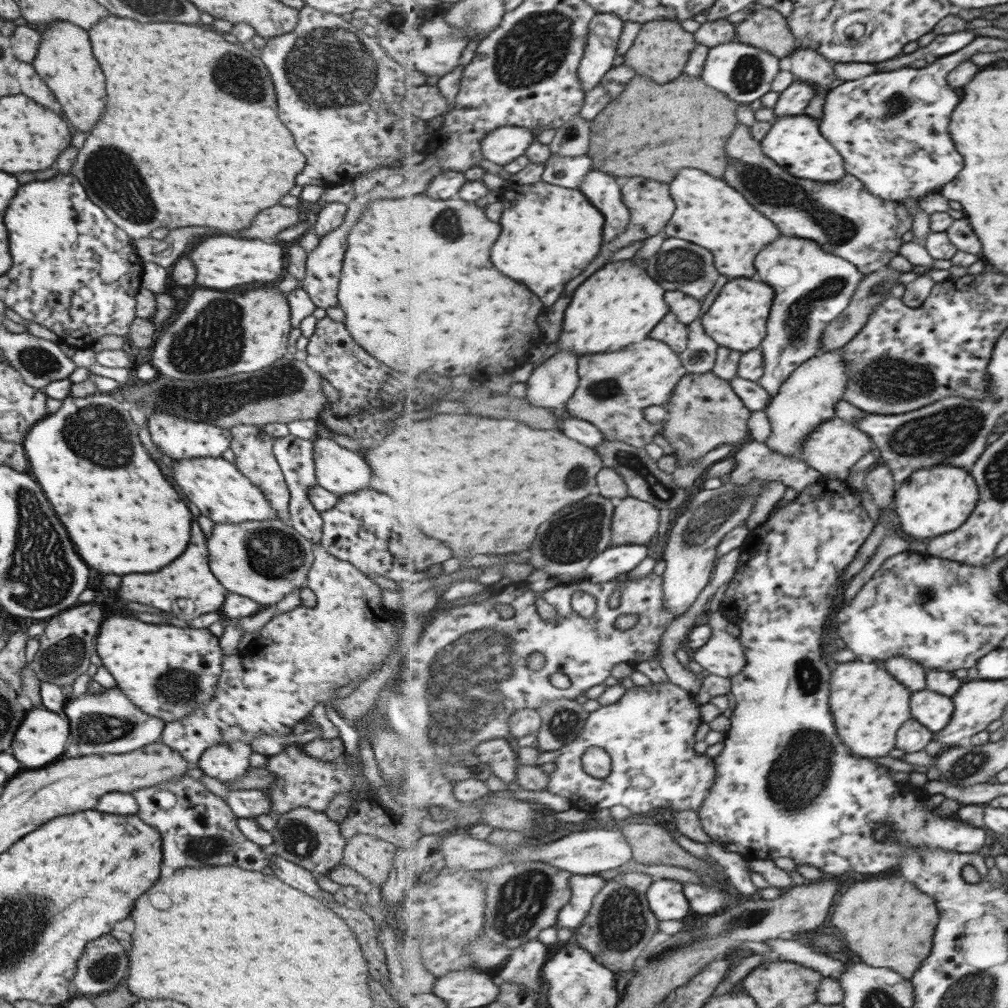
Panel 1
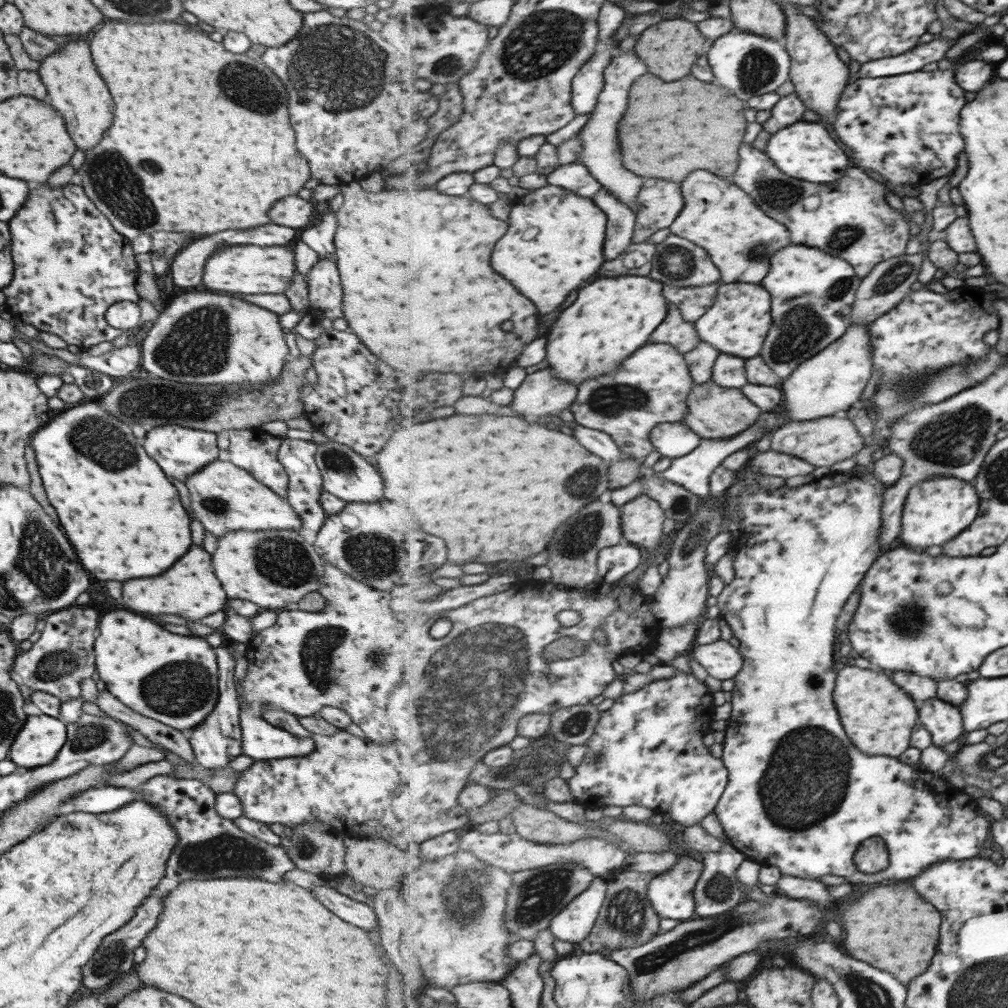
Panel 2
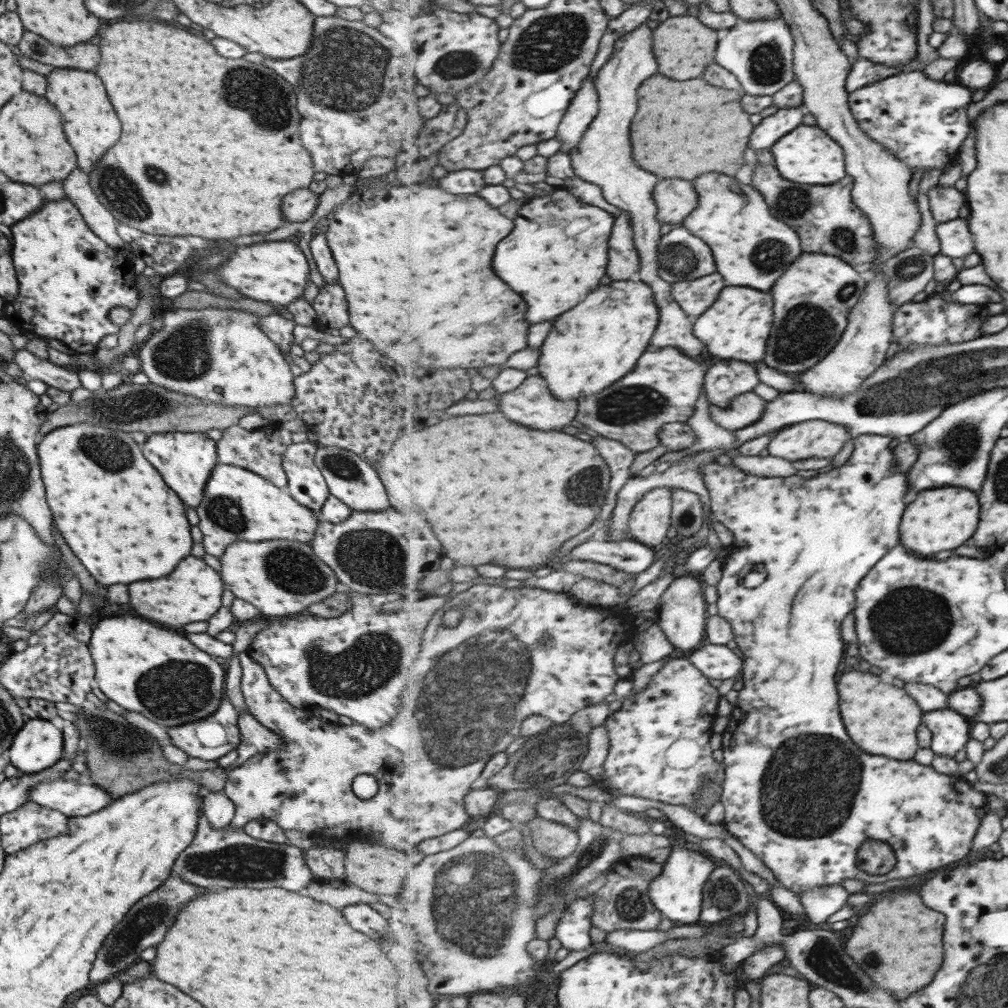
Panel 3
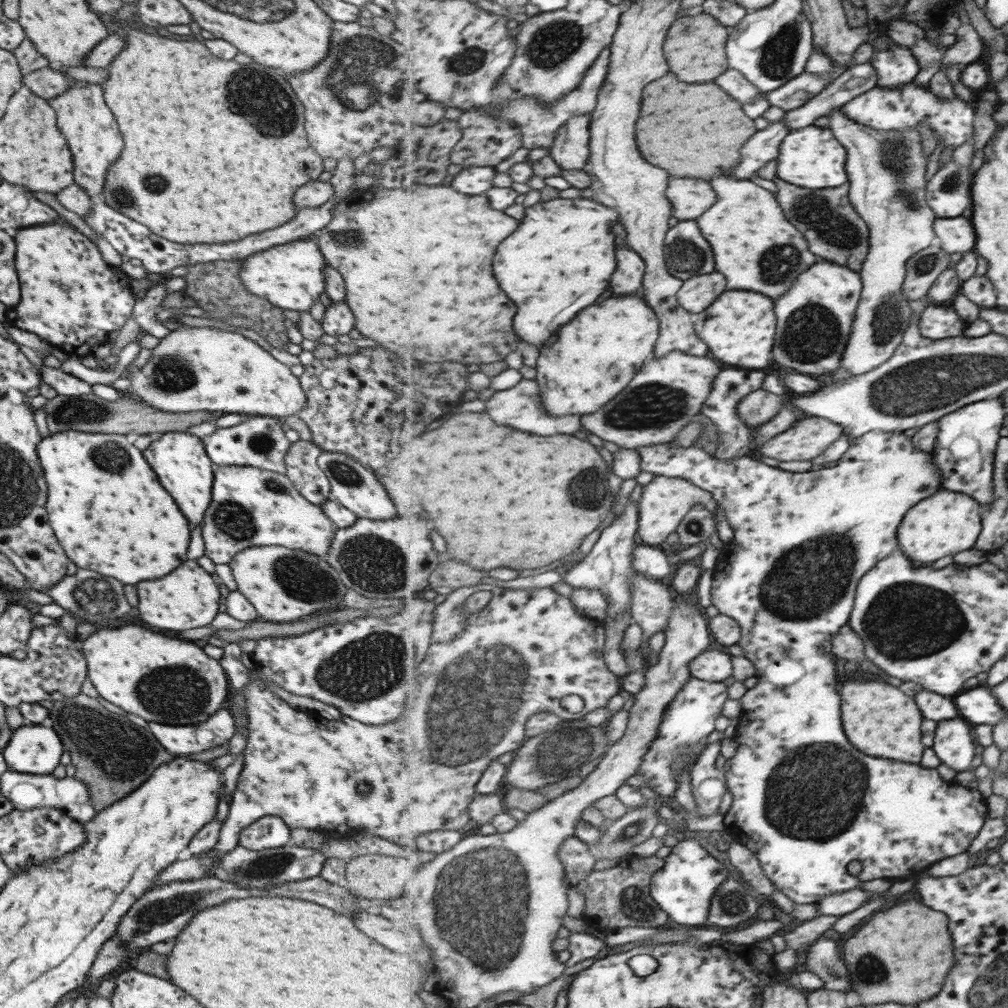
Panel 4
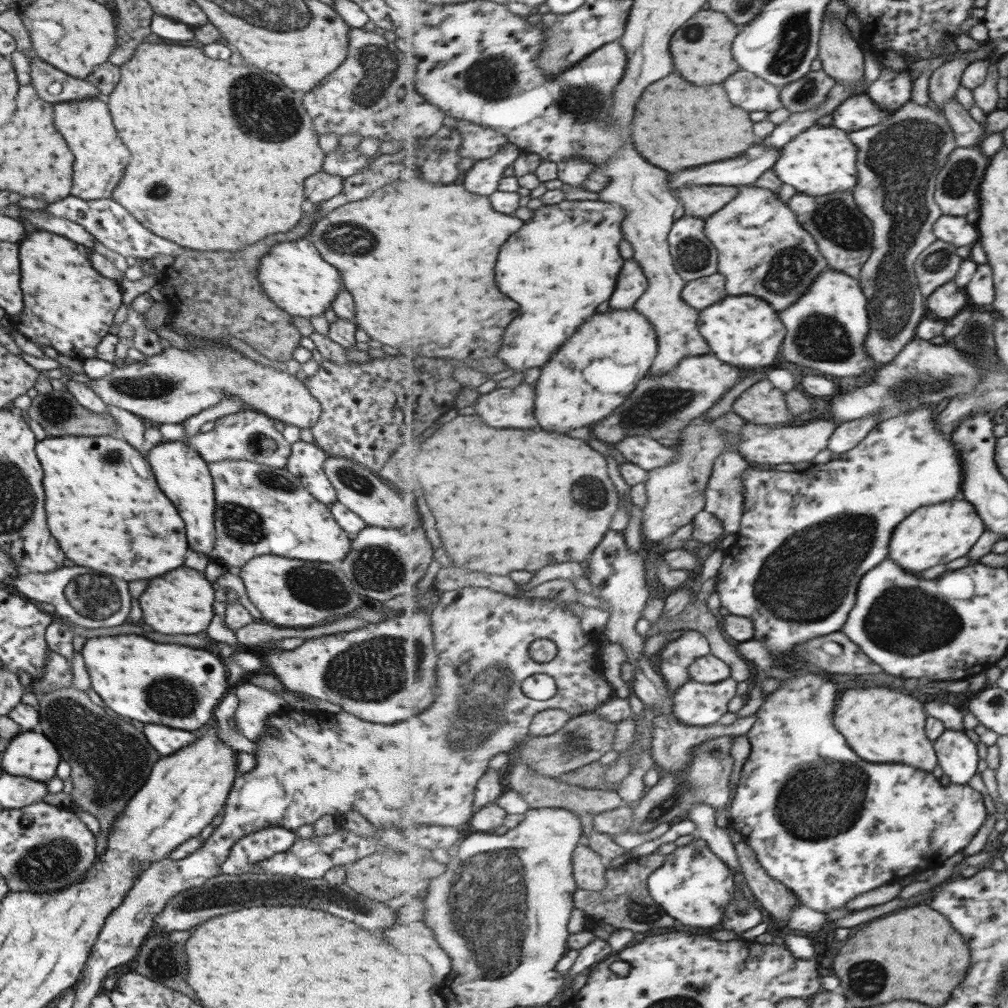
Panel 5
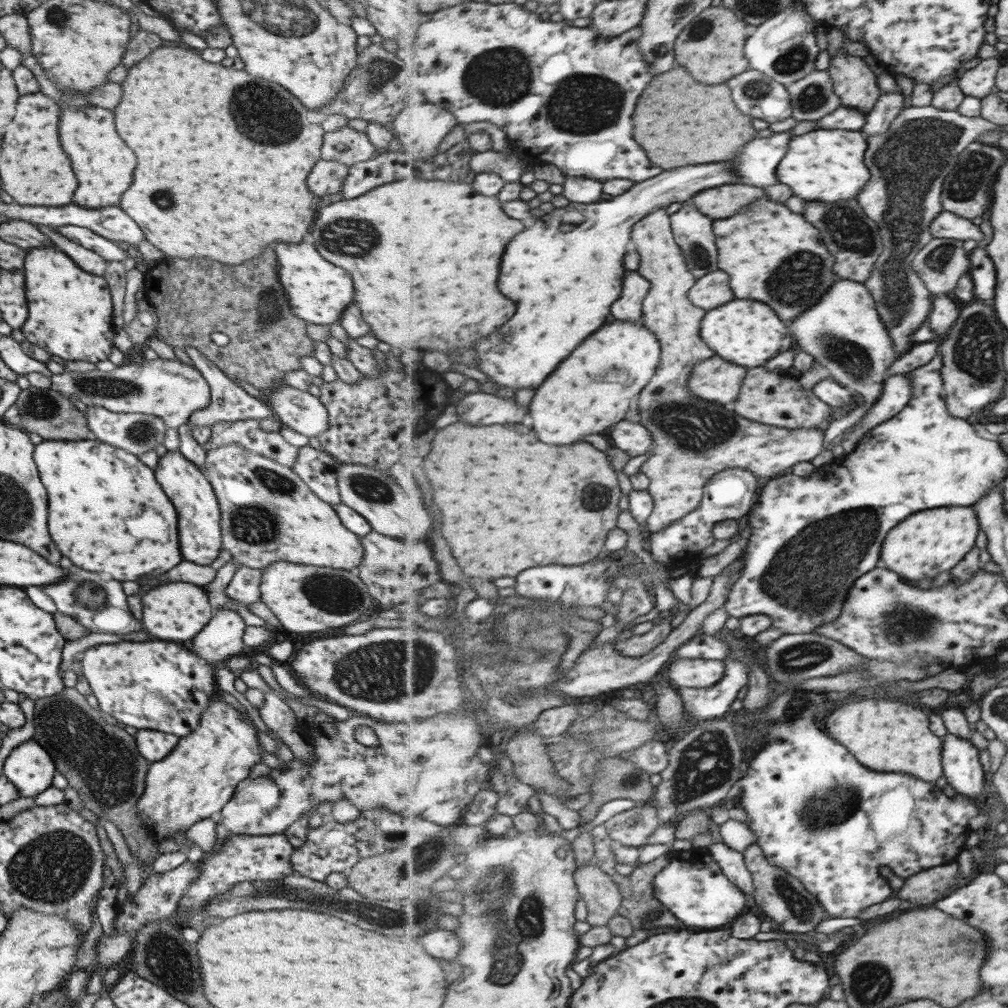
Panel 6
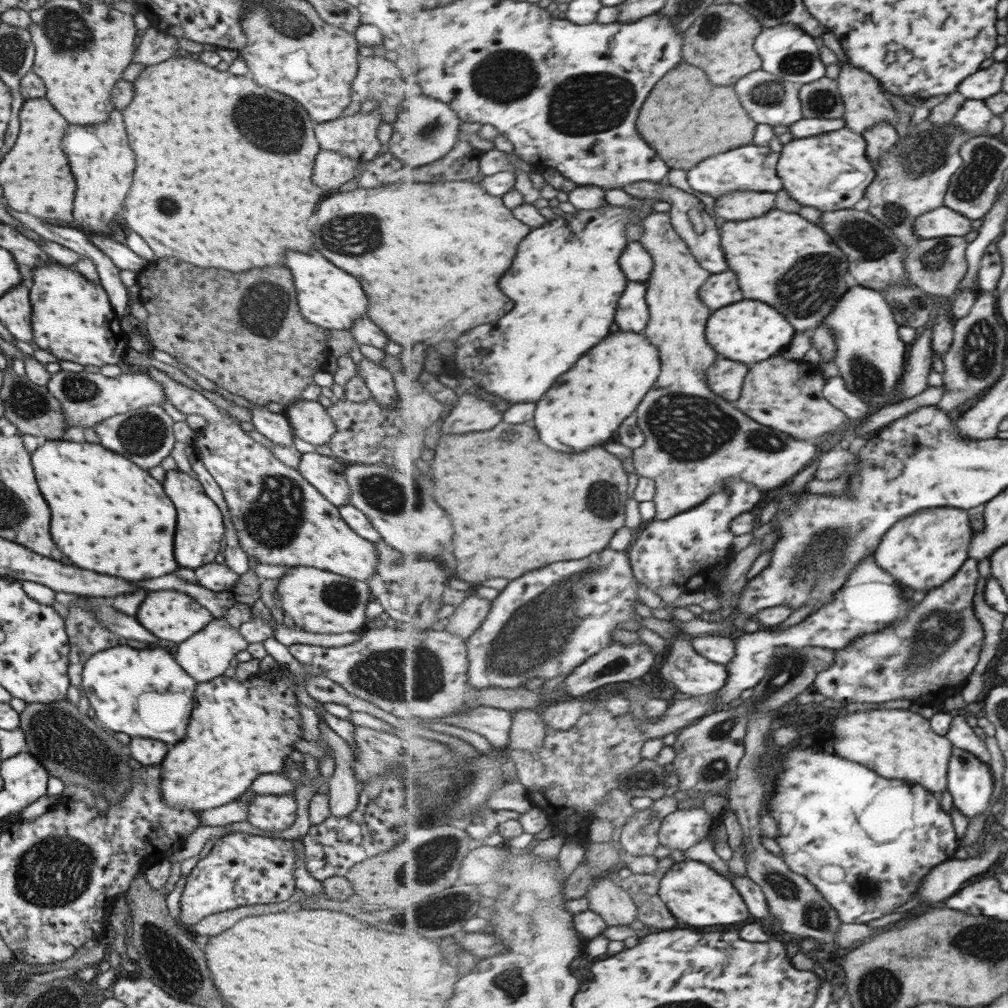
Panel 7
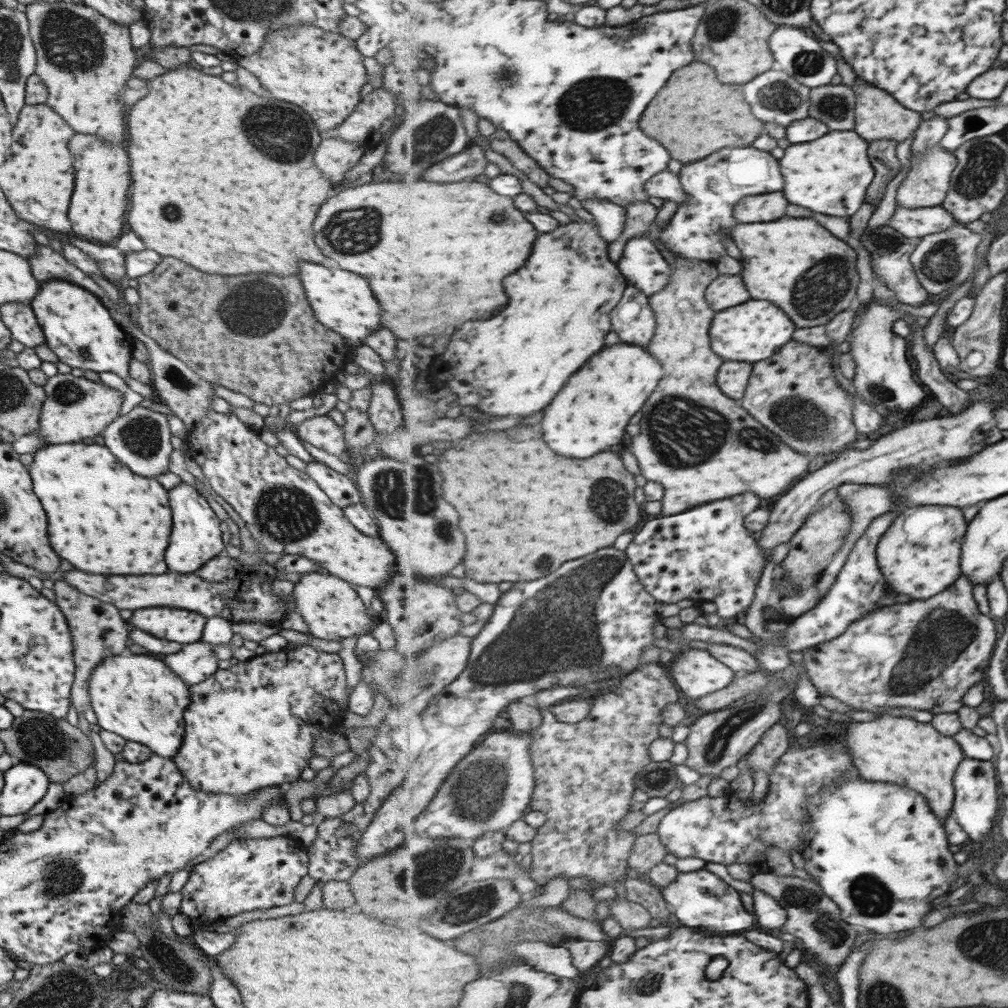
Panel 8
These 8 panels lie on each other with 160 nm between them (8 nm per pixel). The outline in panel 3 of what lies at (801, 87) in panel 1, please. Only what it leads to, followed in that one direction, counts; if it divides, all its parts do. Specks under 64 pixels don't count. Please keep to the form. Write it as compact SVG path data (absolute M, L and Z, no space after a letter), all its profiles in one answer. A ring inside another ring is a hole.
M801 107L784 108L773 114L765 114L753 131L751 148L755 152L765 148L771 149L781 136L803 125L805 114L806 112Z

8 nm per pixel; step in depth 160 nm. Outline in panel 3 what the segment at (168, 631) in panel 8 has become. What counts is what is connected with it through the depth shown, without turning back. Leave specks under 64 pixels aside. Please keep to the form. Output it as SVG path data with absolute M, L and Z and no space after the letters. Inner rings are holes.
M185 556L181 562L177 562L175 570L169 572L169 576L165 578L157 578L153 582L129 584L127 586L129 604L137 614L147 616L153 622L175 626L175 628L189 622L207 620L219 608L219 598L221 598L224 585L219 578L218 572L209 568L203 560L195 556Z

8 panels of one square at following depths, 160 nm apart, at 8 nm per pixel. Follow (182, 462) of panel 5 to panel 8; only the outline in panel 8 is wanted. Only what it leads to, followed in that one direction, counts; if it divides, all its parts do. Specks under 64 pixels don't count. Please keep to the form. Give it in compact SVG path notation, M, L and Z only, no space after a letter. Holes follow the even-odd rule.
M181 481L177 486L167 491L171 514L173 514L173 526L171 526L171 536L169 536L169 546L165 550L165 564L169 570L175 572L193 573L205 561L217 556L224 547L225 538L219 531L220 520L215 517L213 510L205 498L196 492L190 484Z

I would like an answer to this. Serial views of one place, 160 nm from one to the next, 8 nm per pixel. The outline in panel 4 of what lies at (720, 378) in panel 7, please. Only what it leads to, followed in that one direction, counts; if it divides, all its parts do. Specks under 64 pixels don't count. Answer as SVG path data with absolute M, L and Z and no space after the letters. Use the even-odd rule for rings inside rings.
M683 352L669 353L668 356L649 360L625 394L613 398L613 402L597 414L583 416L583 427L623 449L672 444L677 433L701 414L716 385L713 380L721 372L721 364L713 358L699 358Z

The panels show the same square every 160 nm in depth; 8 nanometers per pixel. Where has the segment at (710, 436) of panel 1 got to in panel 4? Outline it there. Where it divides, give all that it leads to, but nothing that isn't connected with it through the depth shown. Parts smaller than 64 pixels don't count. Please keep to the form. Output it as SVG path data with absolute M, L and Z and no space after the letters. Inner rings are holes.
M760 389L741 401L737 410L745 425L755 427L771 422L783 407L783 398L780 395Z

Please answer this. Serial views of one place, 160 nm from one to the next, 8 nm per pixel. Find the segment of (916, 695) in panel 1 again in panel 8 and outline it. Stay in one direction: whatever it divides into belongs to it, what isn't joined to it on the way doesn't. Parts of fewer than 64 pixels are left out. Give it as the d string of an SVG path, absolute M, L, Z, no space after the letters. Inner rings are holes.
M965 757L956 770L956 802L952 815L957 822L965 829L969 839L973 842L980 842L985 839L993 828L993 822L999 812L999 782L995 776L995 764L990 761L982 761Z

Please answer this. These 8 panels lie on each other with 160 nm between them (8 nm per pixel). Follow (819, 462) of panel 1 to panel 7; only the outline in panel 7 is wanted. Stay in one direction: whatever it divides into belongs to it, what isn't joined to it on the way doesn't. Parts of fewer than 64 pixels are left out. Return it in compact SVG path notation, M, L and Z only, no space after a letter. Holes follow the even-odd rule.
M651 212L645 217L642 225L644 231L640 241L644 243L648 253L652 254L655 266L652 277L647 282L646 301L651 318L645 334L661 350L663 372L661 372L661 378L657 380L657 390L651 390L649 398L645 398L645 402L637 410L647 442L640 449L634 450L632 460L634 470L639 477L647 477L656 482L657 496L653 501L657 506L656 519L673 518L700 506L711 497L711 494L717 494L719 490L723 490L725 480L729 478L741 478L761 490L785 487L793 476L797 476L801 470L805 470L820 456L818 447L811 441L785 436L783 432L756 422L735 403L721 400L709 390L707 368L717 360L717 352L711 348L711 344L705 338L705 326L711 316L711 310L701 302L699 288L707 282L711 272L700 265L696 255L688 247L688 243L680 237L669 212Z

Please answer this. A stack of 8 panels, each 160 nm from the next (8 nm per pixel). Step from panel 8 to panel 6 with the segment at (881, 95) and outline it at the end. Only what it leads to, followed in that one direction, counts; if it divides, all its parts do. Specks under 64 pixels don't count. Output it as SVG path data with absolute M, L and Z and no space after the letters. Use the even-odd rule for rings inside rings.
M844 45L832 56L827 70L834 82L834 91L841 97L842 104L866 115L875 109L883 91L877 86L874 70L859 56L847 54Z

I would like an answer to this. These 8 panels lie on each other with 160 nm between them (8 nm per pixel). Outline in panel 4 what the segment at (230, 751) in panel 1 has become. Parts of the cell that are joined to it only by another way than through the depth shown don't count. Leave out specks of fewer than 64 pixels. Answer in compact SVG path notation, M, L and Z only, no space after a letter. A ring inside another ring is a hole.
M219 709L207 720L185 726L148 722L149 732L172 756L195 754L225 744L233 736L234 720L226 709Z

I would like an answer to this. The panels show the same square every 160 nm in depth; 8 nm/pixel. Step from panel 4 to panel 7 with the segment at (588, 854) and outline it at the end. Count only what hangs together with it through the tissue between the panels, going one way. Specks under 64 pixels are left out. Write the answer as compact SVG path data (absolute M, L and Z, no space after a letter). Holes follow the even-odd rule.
M599 875L586 894L588 910L599 915L607 926L625 926L639 920L634 898L617 882Z

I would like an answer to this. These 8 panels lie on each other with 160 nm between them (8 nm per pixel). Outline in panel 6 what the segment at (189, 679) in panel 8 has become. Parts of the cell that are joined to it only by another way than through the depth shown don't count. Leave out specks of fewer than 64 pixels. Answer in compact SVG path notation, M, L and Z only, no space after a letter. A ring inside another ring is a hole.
M221 609L213 613L207 624L188 642L194 655L218 669L228 658L243 654L242 632L246 627L234 610Z

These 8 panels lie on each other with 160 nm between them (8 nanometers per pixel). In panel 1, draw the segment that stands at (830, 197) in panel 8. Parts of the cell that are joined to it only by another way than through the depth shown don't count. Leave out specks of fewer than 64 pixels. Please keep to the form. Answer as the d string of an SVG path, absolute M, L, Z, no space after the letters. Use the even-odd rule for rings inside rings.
M795 115L776 117L769 134L762 140L765 154L773 158L779 166L797 174L797 178L809 178L819 182L835 183L840 181L847 170L844 165L844 156L829 142L820 130L820 122L811 116Z

